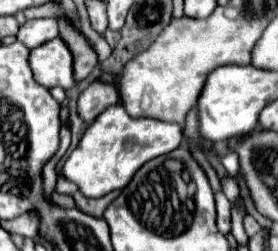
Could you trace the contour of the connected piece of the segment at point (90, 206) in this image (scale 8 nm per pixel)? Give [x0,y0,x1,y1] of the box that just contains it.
[74,191,120,217]

